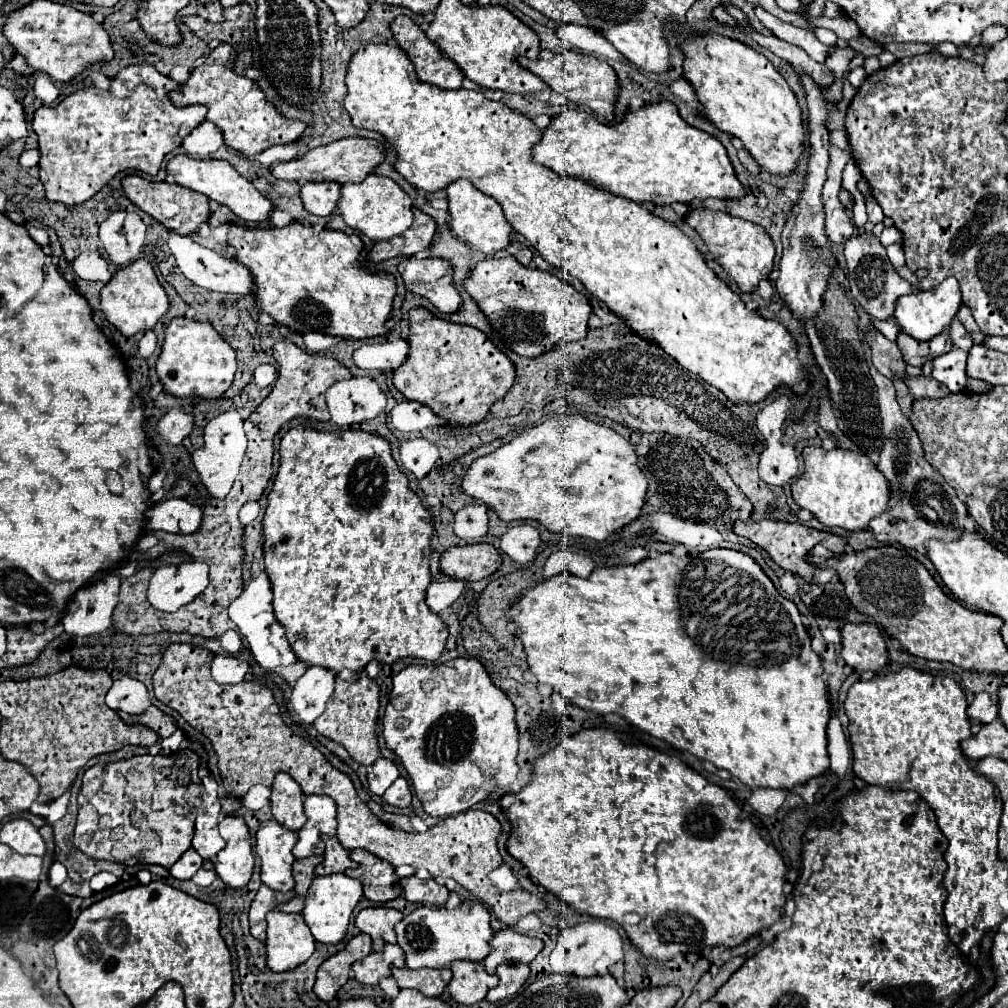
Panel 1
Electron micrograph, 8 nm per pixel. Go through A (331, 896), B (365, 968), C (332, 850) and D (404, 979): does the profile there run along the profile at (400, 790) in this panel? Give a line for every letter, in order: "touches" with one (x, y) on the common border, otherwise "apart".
A: apart
B: apart
C: apart
D: apart

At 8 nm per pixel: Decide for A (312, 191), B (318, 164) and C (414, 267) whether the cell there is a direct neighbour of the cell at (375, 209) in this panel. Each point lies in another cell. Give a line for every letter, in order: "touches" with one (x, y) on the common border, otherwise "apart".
A: touches (338, 199)
B: touches (356, 182)
C: apart

